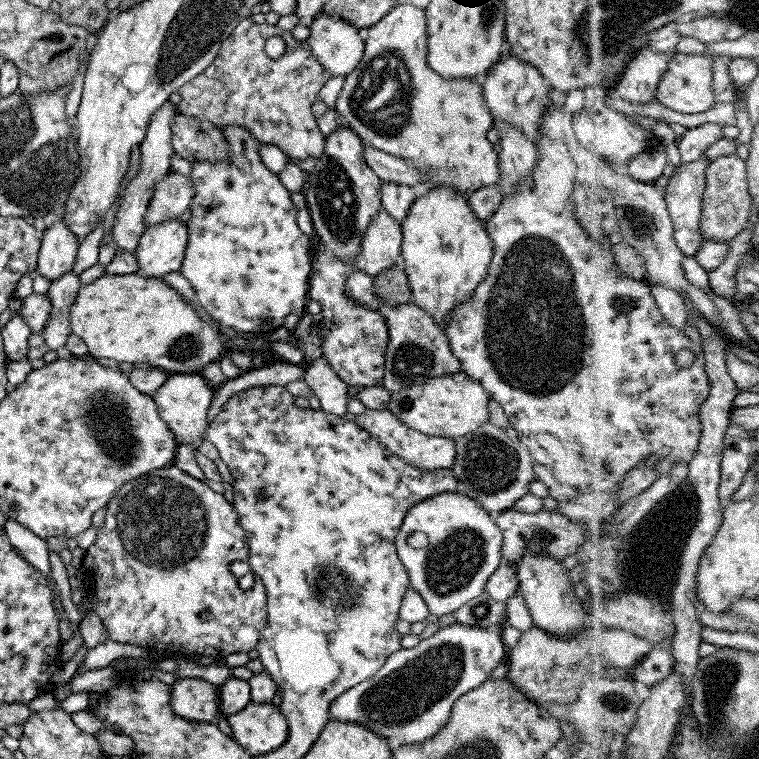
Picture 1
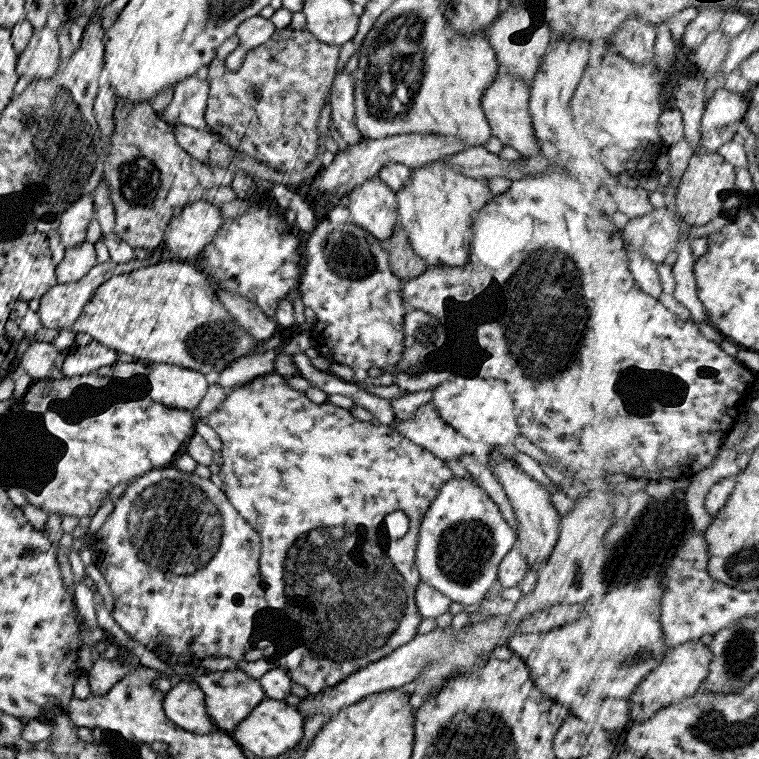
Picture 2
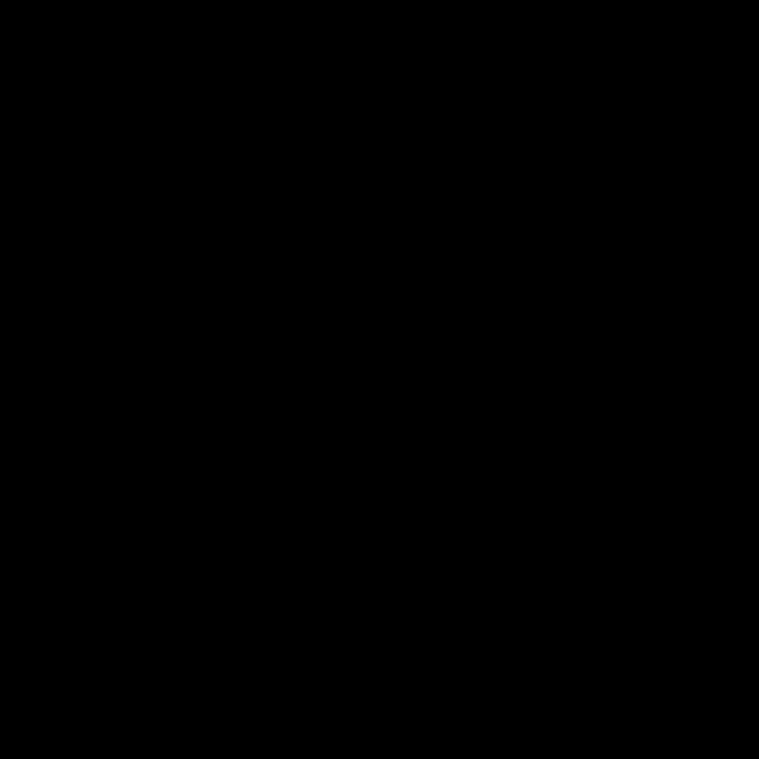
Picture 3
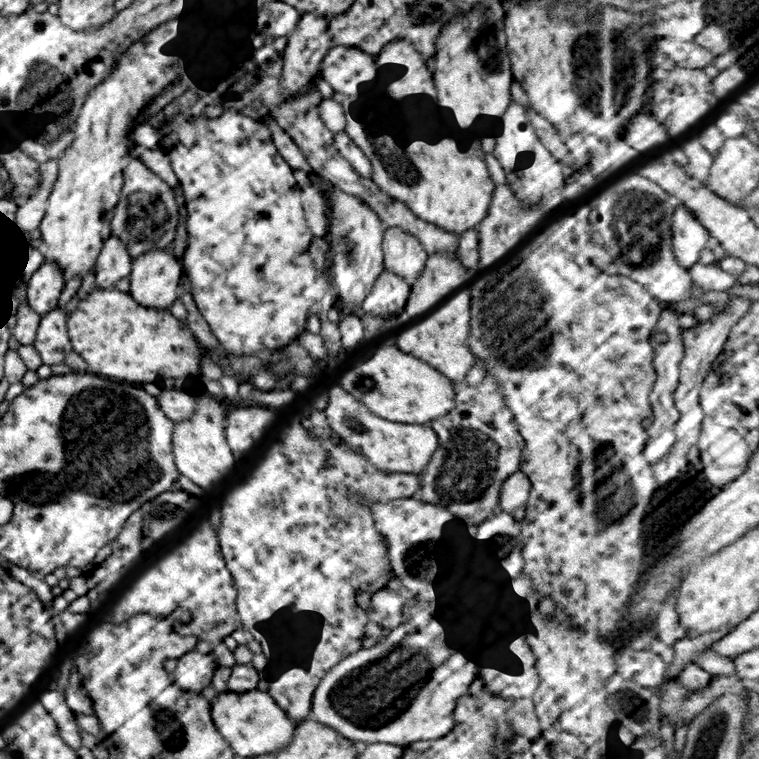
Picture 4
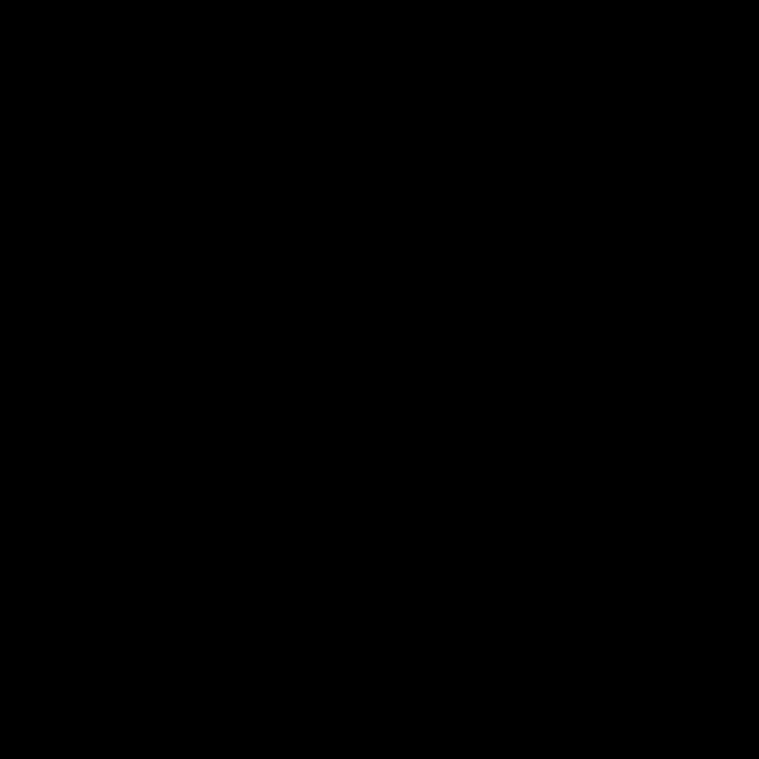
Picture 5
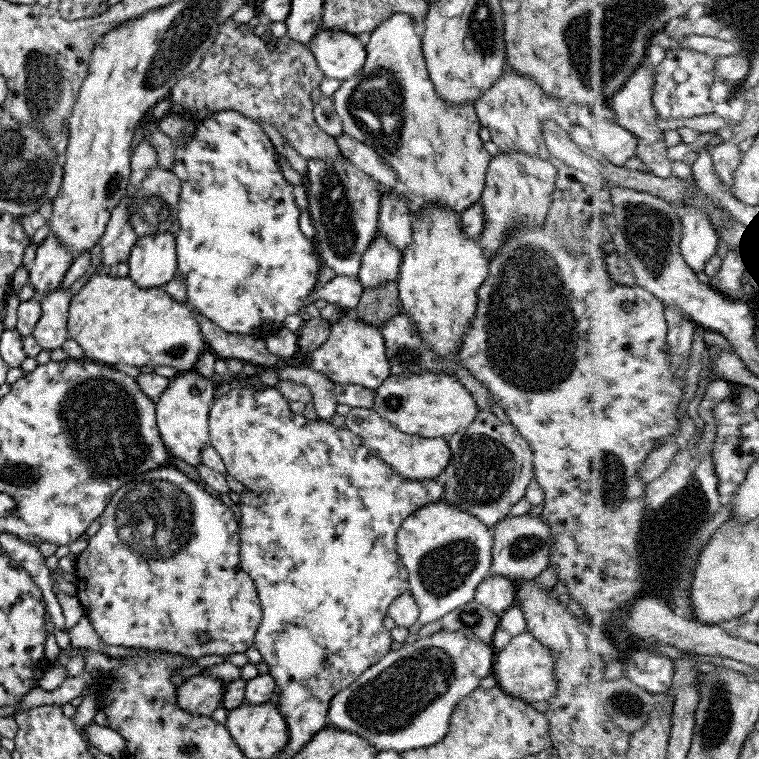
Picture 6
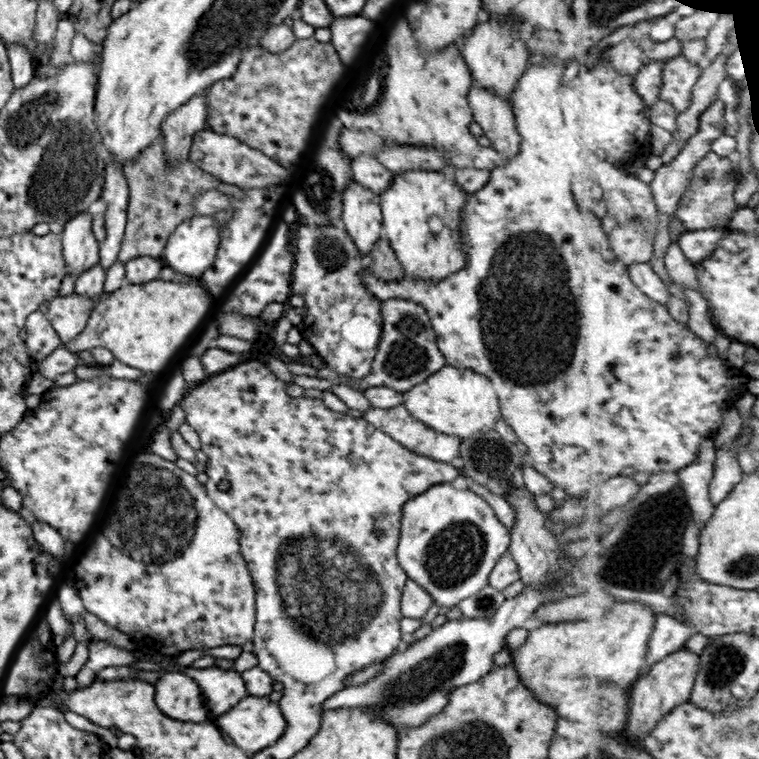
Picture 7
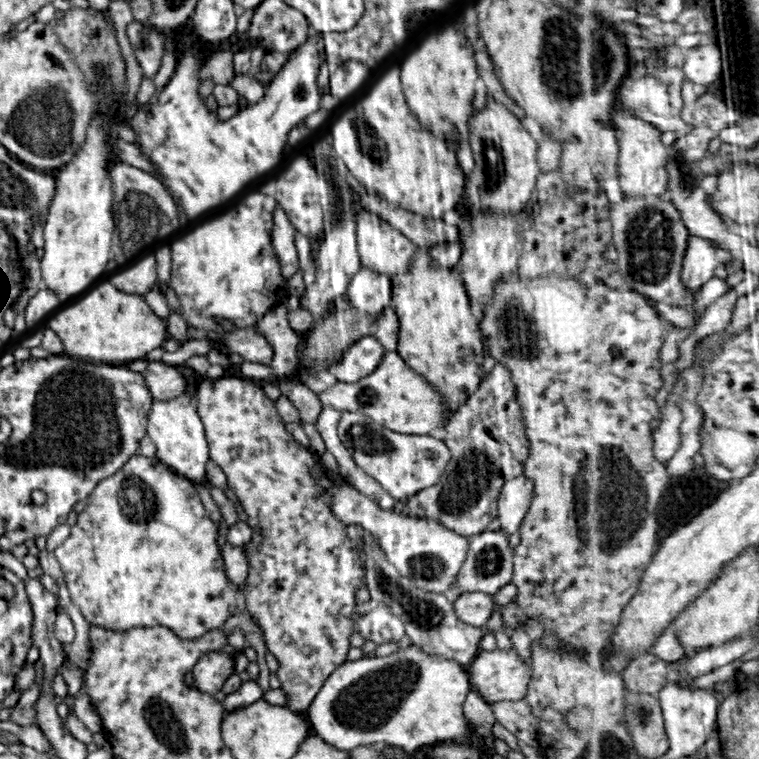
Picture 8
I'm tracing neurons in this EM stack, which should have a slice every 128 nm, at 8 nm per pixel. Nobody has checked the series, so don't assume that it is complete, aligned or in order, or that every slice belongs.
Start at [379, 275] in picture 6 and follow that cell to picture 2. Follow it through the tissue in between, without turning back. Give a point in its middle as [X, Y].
[373, 207]

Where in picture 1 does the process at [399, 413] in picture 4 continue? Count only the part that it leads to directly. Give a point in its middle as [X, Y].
[450, 406]

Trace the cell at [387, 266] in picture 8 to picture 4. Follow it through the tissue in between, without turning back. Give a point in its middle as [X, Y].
[402, 255]

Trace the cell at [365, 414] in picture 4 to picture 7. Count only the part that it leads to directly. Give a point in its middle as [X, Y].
[411, 434]

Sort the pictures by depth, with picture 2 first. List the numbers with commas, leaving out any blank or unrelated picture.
2, 7, 1, 6, 4, 8

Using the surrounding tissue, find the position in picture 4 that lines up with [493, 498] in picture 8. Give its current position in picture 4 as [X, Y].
[487, 490]

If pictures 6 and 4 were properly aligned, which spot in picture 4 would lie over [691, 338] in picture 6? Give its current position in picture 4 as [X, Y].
[680, 325]

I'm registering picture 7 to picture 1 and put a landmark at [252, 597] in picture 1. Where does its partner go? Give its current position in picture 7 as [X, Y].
[237, 589]

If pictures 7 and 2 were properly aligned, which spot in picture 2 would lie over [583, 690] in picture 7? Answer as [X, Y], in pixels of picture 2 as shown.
[586, 692]

